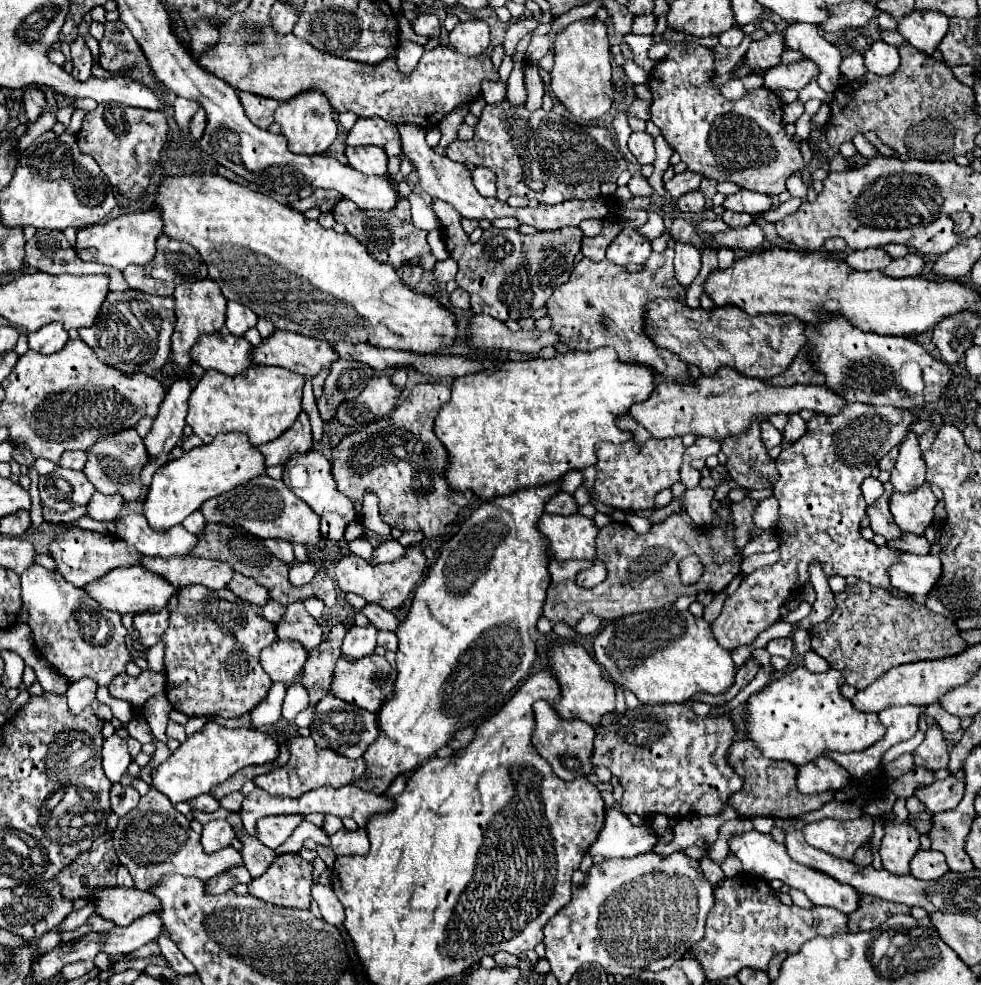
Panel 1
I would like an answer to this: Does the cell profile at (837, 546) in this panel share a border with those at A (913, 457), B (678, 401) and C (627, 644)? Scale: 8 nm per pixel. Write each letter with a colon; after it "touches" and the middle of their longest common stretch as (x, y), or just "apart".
A: touches (903, 439)
B: touches (831, 415)
C: touches (716, 639)

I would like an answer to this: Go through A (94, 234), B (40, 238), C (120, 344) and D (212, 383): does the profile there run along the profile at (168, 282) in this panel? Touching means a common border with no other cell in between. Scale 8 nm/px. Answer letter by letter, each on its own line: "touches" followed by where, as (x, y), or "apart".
A: touches (151, 261)
B: touches (125, 279)
C: touches (150, 293)
D: apart

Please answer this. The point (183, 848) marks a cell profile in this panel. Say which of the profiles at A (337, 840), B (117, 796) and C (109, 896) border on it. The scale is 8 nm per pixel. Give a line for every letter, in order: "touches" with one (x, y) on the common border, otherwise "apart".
A: apart
B: touches (132, 810)
C: touches (141, 889)

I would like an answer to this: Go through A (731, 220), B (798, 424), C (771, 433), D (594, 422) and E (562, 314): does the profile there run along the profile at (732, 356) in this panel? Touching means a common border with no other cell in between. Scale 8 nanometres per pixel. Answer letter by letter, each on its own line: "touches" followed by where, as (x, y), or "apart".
A: apart
B: apart
C: apart
D: apart
E: touches (652, 338)

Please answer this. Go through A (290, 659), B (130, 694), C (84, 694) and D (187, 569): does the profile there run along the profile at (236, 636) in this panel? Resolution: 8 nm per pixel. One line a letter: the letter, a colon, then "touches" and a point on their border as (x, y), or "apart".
A: touches (260, 662)
B: touches (165, 682)
C: apart
D: touches (204, 586)

